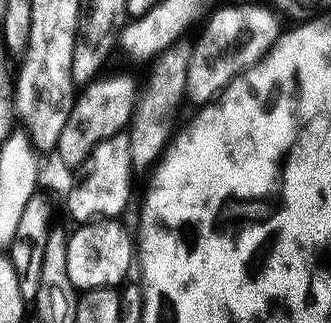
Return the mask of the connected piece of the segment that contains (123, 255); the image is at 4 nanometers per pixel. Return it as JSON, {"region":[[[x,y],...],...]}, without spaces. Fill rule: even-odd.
{"region":[[[103,218],[86,222],[69,234],[67,244],[67,276],[71,276],[73,289],[78,292],[117,288],[130,277],[129,269],[135,266],[135,238],[121,227],[120,221]]]}

